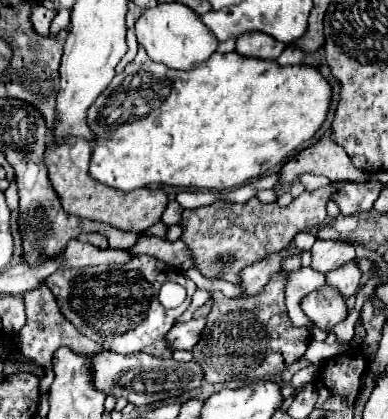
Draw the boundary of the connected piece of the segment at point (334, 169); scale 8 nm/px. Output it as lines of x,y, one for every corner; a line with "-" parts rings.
331,130
323,134
323,138
295,154
281,170
279,170
279,184
275,192
287,190
291,182
295,182
303,172
309,174
323,174
331,182
349,180
349,182
365,182
369,176
365,172
359,172
349,156
341,150
341,146
331,138

